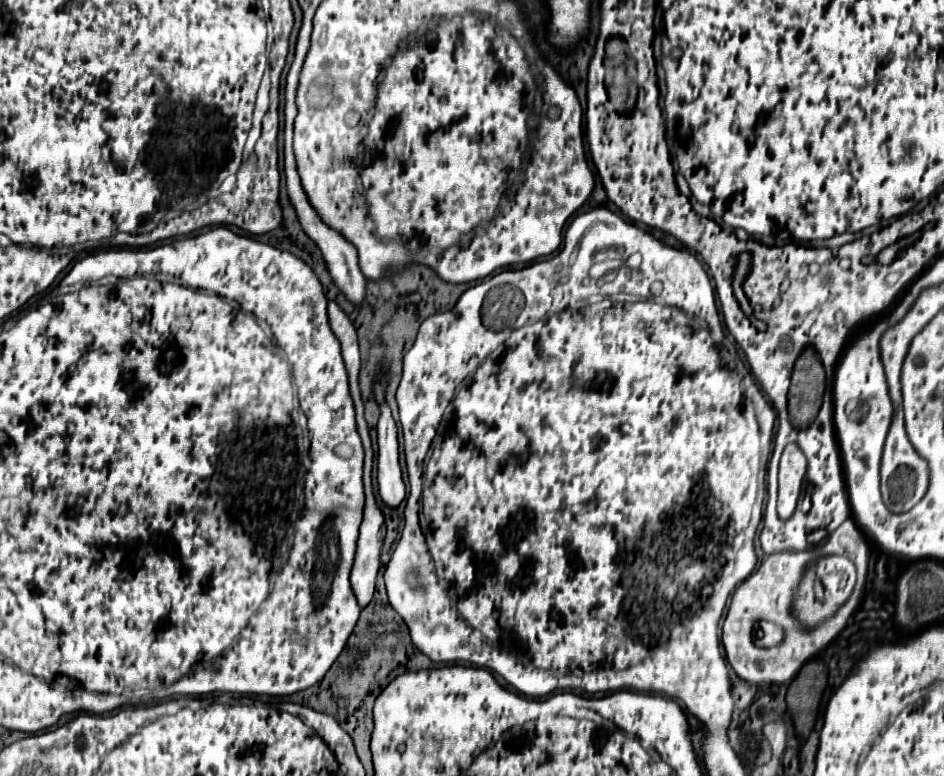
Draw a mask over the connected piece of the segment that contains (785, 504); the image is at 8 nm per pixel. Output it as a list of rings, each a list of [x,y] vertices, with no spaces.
[[[789,444],[781,454],[779,464],[779,500],[777,514],[781,520],[789,520],[795,512],[797,498],[801,494],[803,478],[807,472],[805,454],[797,444]]]

